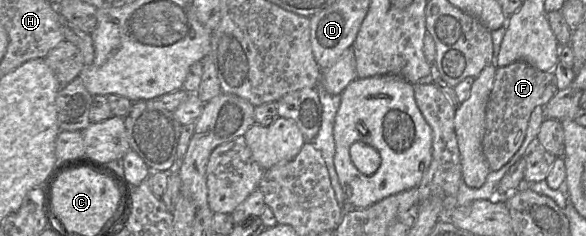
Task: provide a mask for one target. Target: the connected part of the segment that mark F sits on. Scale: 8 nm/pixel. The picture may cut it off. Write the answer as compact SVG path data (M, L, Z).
M516 61L505 67L497 67L495 81L486 108L483 152L491 171L498 171L522 145L532 111L536 106L546 105L559 91L552 71L541 71L523 62Z

